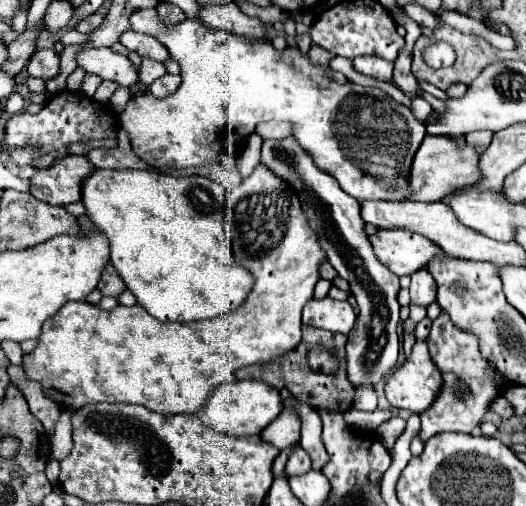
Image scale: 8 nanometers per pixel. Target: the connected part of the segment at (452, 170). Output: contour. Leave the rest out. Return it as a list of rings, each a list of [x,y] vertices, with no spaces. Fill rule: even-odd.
[[[427,135],[413,159],[413,167],[409,175],[409,181],[411,181],[409,191],[413,191],[413,195],[409,195],[409,201],[421,201],[421,203],[441,201],[445,195],[465,185],[471,185],[479,179],[481,179],[479,153],[471,145],[465,145],[463,149],[459,149],[455,141],[451,141],[449,137]]]

